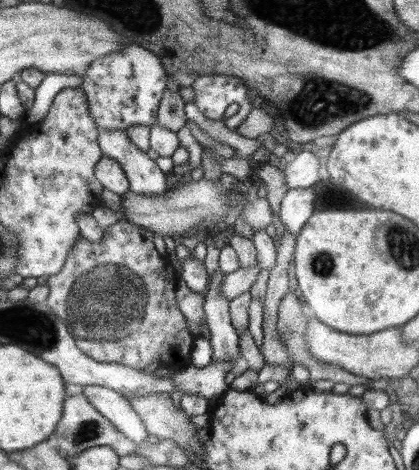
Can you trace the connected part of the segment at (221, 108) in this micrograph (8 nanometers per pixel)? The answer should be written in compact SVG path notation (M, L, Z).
M201 75L193 81L193 94L195 94L195 106L199 112L209 120L223 121L229 130L237 130L241 122L251 112L251 98L249 98L249 86L241 77L235 75Z

